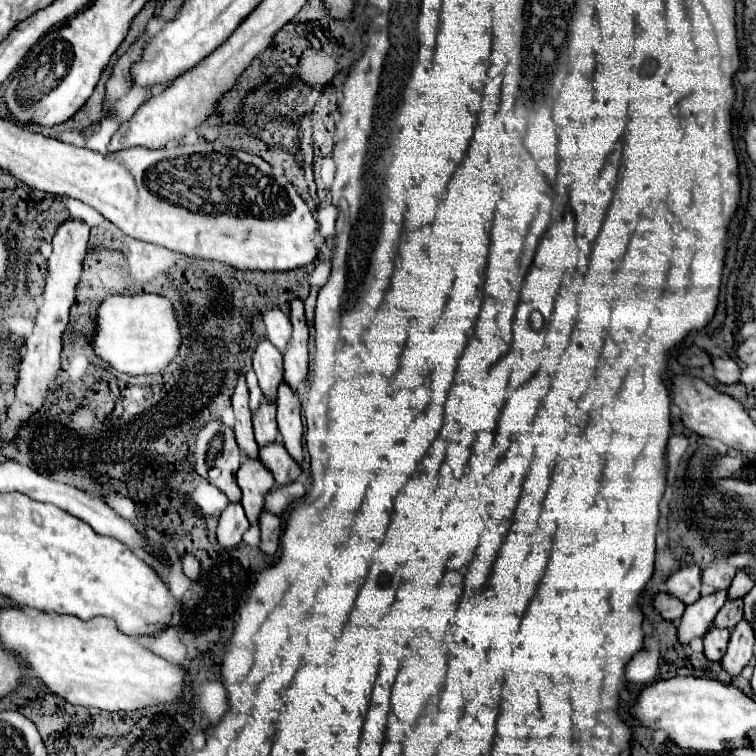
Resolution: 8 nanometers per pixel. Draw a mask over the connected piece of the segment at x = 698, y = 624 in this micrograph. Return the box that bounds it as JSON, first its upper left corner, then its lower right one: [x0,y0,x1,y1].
[677,589,727,643]

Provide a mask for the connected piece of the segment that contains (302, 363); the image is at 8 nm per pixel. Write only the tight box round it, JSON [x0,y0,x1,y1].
[285,301,309,391]

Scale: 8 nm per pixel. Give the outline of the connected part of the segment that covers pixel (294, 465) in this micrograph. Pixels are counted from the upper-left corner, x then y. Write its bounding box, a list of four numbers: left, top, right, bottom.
[259,441,303,485]

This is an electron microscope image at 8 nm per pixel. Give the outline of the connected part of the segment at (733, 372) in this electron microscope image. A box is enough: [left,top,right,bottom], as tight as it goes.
[713,357,741,385]

